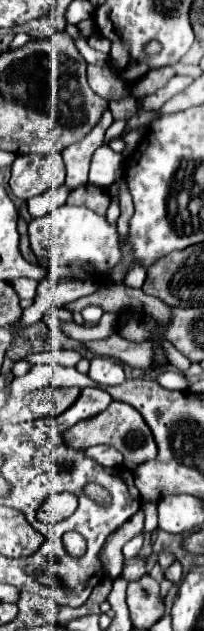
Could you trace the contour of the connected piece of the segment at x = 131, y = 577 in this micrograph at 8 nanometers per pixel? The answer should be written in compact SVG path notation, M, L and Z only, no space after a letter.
M135 555L131 559L123 559L123 571L121 577L127 581L137 581L143 575L147 575L147 557Z

